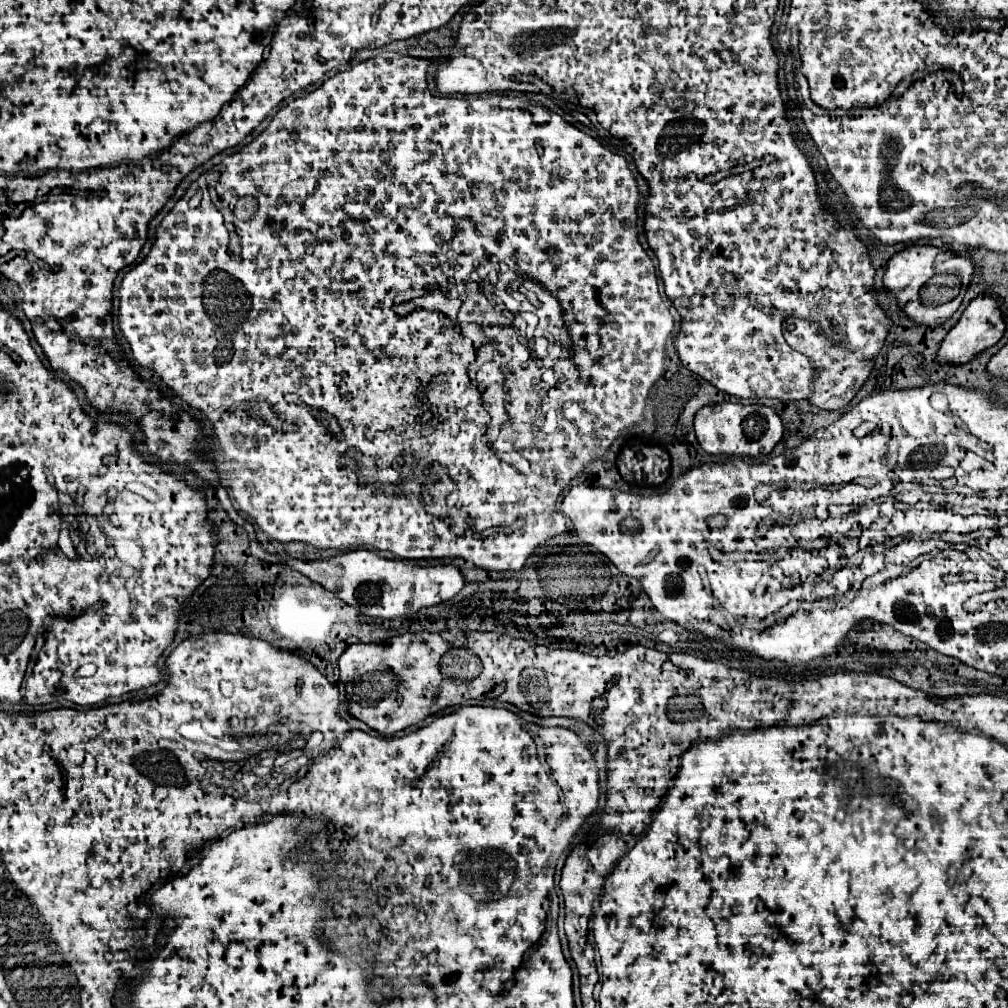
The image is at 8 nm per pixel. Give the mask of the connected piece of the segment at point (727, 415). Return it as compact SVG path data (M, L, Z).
M723 402L717 408L705 406L695 414L695 434L701 448L709 454L727 454L727 456L765 456L773 446L783 438L783 422L779 414L763 404L737 404Z

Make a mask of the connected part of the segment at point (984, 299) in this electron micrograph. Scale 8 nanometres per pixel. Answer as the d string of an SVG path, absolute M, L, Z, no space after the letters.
M979 294L977 298L973 298L969 302L969 306L965 308L961 320L949 330L947 338L941 344L941 360L947 364L963 364L973 360L973 356L977 356L977 352L983 352L985 348L995 346L1001 336L1007 330L1007 320L1001 312L1001 306L997 302L997 298L993 294Z

